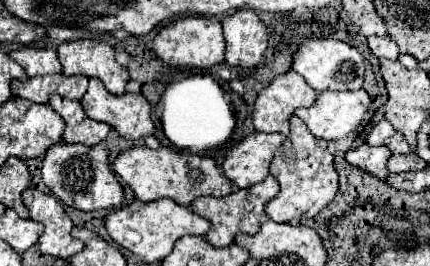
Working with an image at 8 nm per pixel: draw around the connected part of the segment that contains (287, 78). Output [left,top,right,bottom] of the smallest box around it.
[253,70,317,136]

